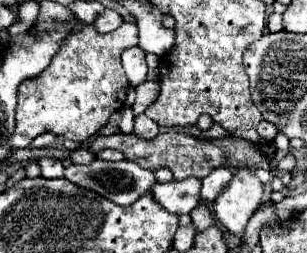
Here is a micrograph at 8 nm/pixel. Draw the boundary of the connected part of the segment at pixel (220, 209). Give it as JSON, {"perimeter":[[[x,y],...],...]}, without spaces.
{"perimeter":[[[247,167],[239,169],[229,185],[215,197],[213,213],[235,237],[243,237],[247,221],[263,203],[263,183]]]}

